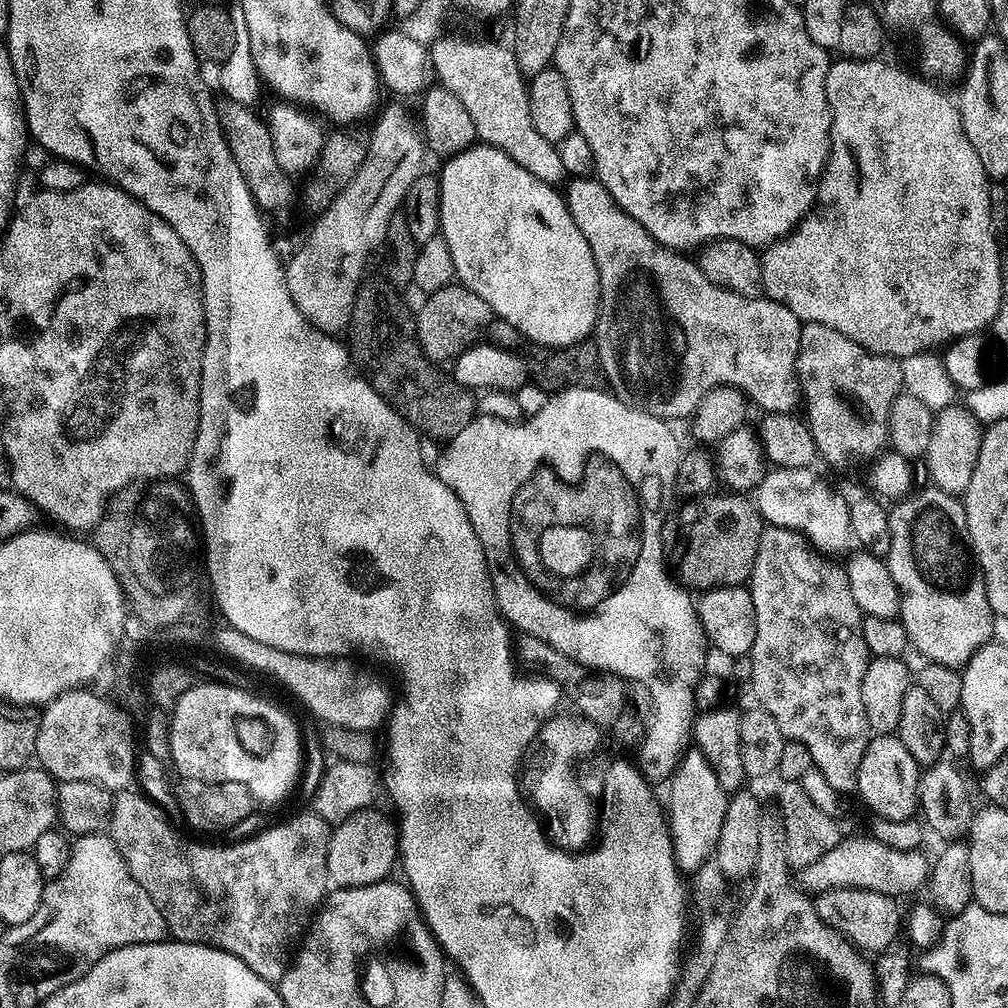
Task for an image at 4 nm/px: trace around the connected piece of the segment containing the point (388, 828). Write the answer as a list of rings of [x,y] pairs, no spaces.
[[[375,807],[363,808],[332,828],[326,866],[333,885],[341,888],[370,886],[393,875],[392,867],[395,869],[398,864],[398,828],[376,811]]]

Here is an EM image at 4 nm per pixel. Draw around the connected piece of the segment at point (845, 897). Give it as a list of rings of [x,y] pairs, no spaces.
[[[835,888],[819,893],[815,897],[816,913],[822,922],[859,948],[865,954],[879,954],[886,951],[891,944],[897,943],[902,932],[902,908],[895,899],[874,890],[861,888]]]

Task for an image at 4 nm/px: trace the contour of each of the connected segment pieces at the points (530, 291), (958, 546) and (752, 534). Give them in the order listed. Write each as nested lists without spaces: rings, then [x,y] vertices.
[[[483,142],[447,157],[443,164],[444,169],[438,172],[440,181],[439,235],[443,236],[446,246],[450,246],[450,258],[454,258],[456,271],[455,279],[474,294],[478,294],[478,298],[482,298],[482,302],[489,304],[499,319],[510,322],[510,326],[518,326],[525,341],[533,340],[536,344],[545,344],[548,350],[555,350],[589,339],[596,327],[596,310],[600,307],[600,279],[594,262],[594,254],[590,254],[590,246],[582,230],[574,226],[574,218],[570,218],[570,210],[564,204],[563,195],[553,185],[534,178],[530,170],[524,170],[522,166],[518,166],[518,162],[514,162],[514,158],[510,158],[502,150],[492,148]]]
[[[935,486],[927,487],[917,487],[908,495],[899,497],[893,503],[896,505],[891,505],[888,514],[890,550],[886,563],[900,591],[898,619],[904,625],[911,647],[917,648],[925,661],[960,670],[983,644],[993,639],[994,613],[986,598],[984,576],[965,536],[968,527],[963,503]]]
[[[716,495],[689,499],[680,512],[680,524],[688,545],[680,556],[678,580],[685,589],[696,588],[697,593],[722,586],[747,585],[752,579],[760,535],[766,527],[757,505],[747,495]]]

